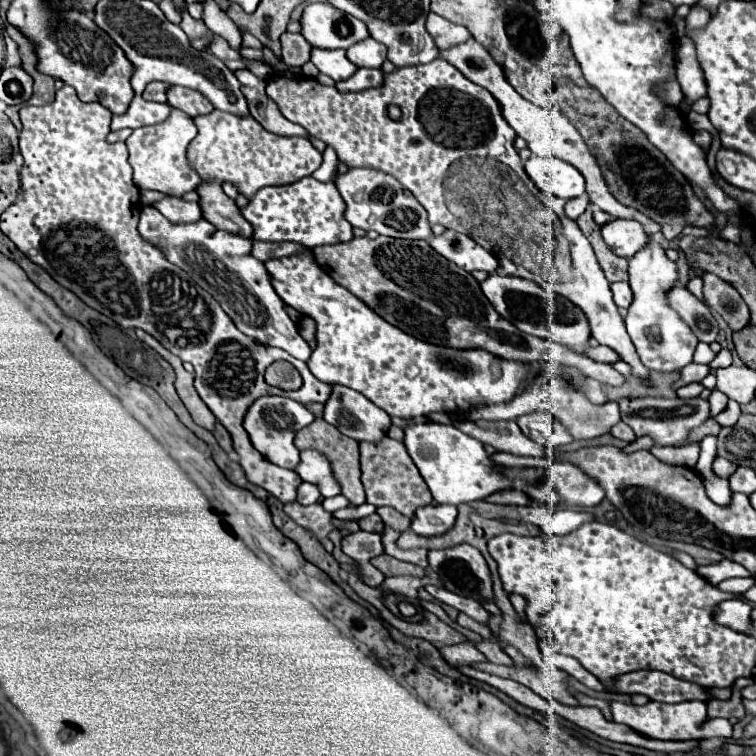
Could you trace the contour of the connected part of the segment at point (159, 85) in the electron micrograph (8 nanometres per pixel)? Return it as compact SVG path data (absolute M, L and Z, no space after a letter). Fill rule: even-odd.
M151 82L145 88L143 98L153 100L153 102L167 102L167 88L169 88L169 84L165 84L165 82Z

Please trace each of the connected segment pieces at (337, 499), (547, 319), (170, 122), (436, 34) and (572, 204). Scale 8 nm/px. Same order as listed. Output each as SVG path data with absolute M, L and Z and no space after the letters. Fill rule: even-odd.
M343 495L325 498L322 502L322 506L330 513L333 513L338 509L345 508L348 505L349 501Z
M491 274L485 282L481 282L481 290L503 318L507 318L511 324L515 324L519 330L531 336L541 336L551 342L565 344L569 348L583 348L587 346L587 340L591 338L587 318L573 302L569 302L563 296L545 292L531 280L523 280L517 276Z
M171 110L167 120L159 124L133 130L133 134L127 138L127 148L129 148L129 164L133 166L135 172L133 174L135 186L141 190L165 192L167 180L191 180L191 166L189 160L185 158L185 148L195 138L195 134L197 134L197 126L193 118L181 110Z
M429 14L427 16L427 24L425 24L427 32L433 36L435 44L439 48L449 48L449 46L455 46L455 44L461 44L465 42L467 38L471 38L469 30L465 26L459 26L459 24L453 24L449 20L445 20L443 16L439 14Z
M583 194L579 198L573 198L573 200L567 200L567 204L565 204L565 216L571 218L571 220L577 220L585 212L587 204L589 204L587 194Z

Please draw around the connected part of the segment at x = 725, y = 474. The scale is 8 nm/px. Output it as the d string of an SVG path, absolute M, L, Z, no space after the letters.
M717 456L713 462L713 471L722 478L728 479L735 472L736 468L737 466L735 464L723 457Z

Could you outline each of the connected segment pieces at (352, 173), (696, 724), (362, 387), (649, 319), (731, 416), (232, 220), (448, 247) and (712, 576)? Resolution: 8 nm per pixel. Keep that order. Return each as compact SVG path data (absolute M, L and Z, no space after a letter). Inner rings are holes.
M349 168L347 172L337 174L335 186L347 204L345 218L355 228L375 230L377 234L391 238L407 238L407 240L431 238L425 208L391 174L373 168Z
M611 702L613 720L625 724L647 738L657 740L705 740L705 738L731 738L731 722L725 718L709 718L705 702L681 702L681 704L661 704L661 702L647 702L645 706Z
M313 250L269 260L265 266L281 300L317 324L315 340L319 346L309 356L309 370L321 382L357 390L391 416L417 418L429 412L467 412L473 406L509 402L533 376L531 364L493 358L485 350L435 346L401 332L347 288L333 282L317 266Z
M649 242L647 248L639 250L629 260L629 286L633 290L633 304L627 308L625 326L631 336L641 362L649 370L673 372L687 366L693 358L697 338L679 314L665 302L665 294L679 280L677 264L665 256L665 250L657 242Z
M731 400L731 402L727 404L727 408L725 408L723 412L719 412L713 420L715 420L717 424L721 424L721 426L735 426L735 422L739 420L739 414L741 414L741 412L739 412L739 404Z
M201 182L197 186L199 206L205 220L209 220L219 230L229 230L233 234L253 236L251 224L241 216L235 200L227 198L221 190L221 182Z
M445 230L441 236L435 236L431 248L467 272L485 270L491 274L499 268L499 262L491 252L475 244L467 234L455 230Z
M726 558L719 563L699 565L696 571L702 577L707 578L713 586L717 586L719 582L727 578L755 578L743 566Z

